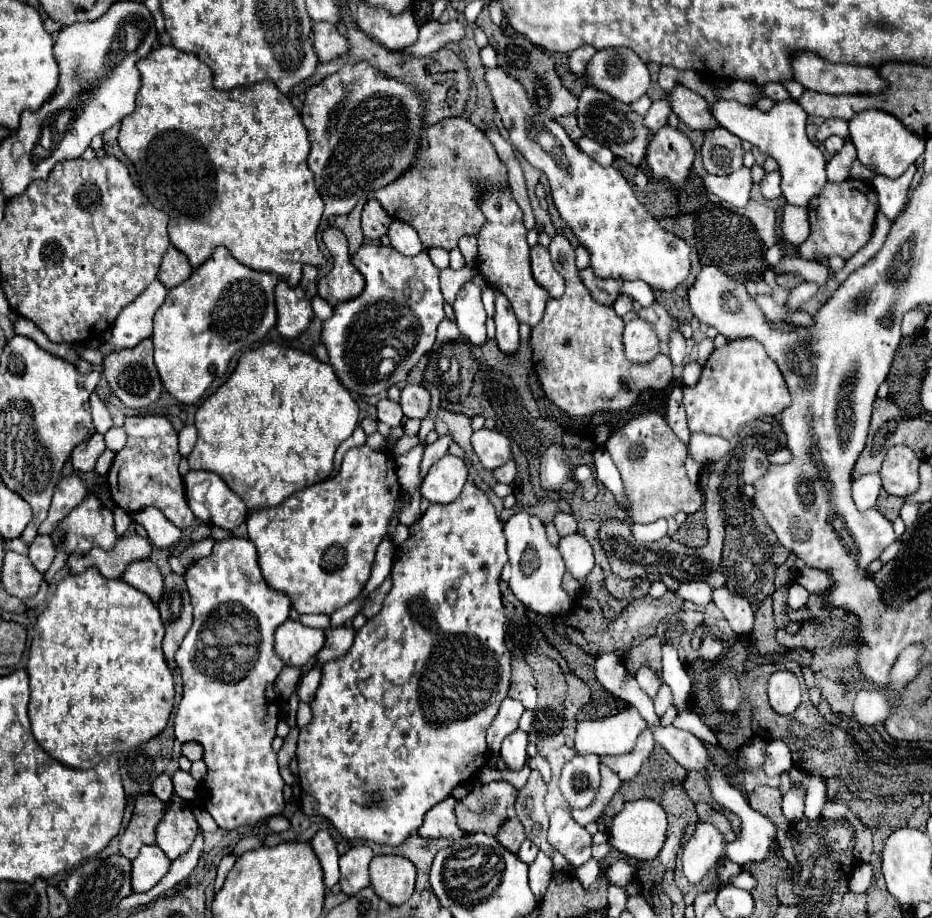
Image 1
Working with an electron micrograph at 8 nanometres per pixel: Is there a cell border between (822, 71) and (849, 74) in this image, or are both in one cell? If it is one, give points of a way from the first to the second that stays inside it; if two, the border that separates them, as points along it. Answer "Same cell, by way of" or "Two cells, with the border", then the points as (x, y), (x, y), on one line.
Same cell, by way of (836, 71)

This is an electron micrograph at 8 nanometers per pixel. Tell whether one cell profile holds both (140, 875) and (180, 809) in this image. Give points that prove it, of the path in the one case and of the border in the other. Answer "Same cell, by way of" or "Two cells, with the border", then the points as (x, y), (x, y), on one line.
Two cells, with the border (156, 844), (159, 846), (159, 849), (163, 851), (163, 853), (167, 854), (167, 857), (172, 862)

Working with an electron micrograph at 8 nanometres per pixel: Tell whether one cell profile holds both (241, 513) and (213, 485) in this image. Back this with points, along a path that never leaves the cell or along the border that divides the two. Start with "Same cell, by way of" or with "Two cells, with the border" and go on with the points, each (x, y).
Same cell, by way of (242, 510)

